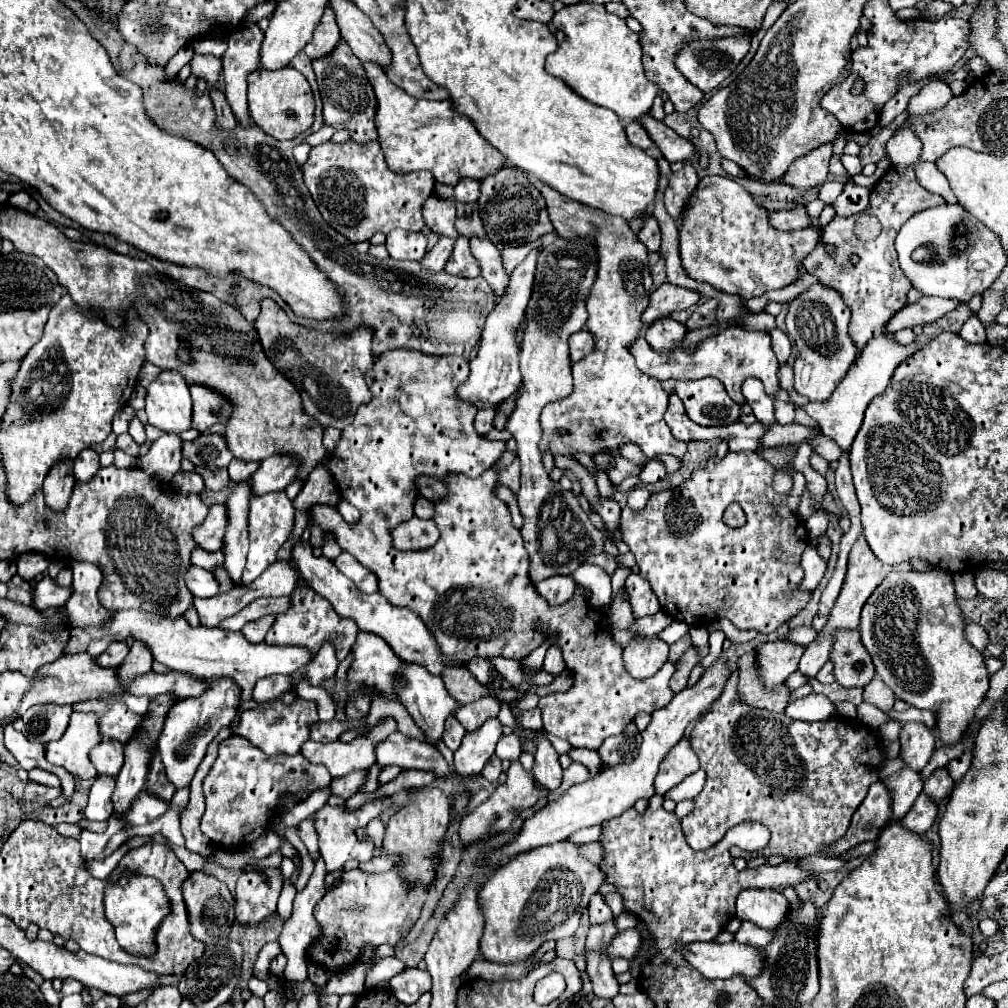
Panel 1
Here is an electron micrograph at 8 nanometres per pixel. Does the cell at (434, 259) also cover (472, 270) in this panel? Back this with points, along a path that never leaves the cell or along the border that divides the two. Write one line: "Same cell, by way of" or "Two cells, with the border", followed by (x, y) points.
Two cells, with the border (445, 269), (445, 266), (447, 265), (447, 262), (450, 258), (450, 253), (453, 251), (456, 239)

